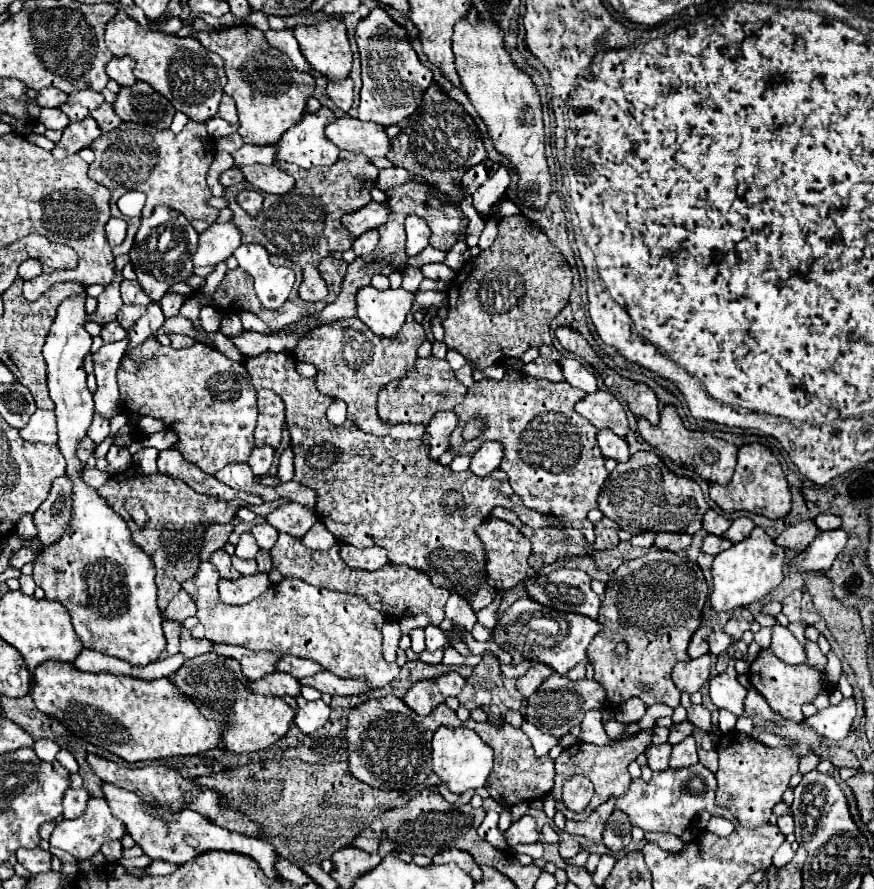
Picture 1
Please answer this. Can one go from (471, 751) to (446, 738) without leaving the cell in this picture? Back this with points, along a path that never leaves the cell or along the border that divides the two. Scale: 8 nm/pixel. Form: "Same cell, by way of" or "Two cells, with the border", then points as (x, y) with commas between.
Same cell, by way of (458, 751)

